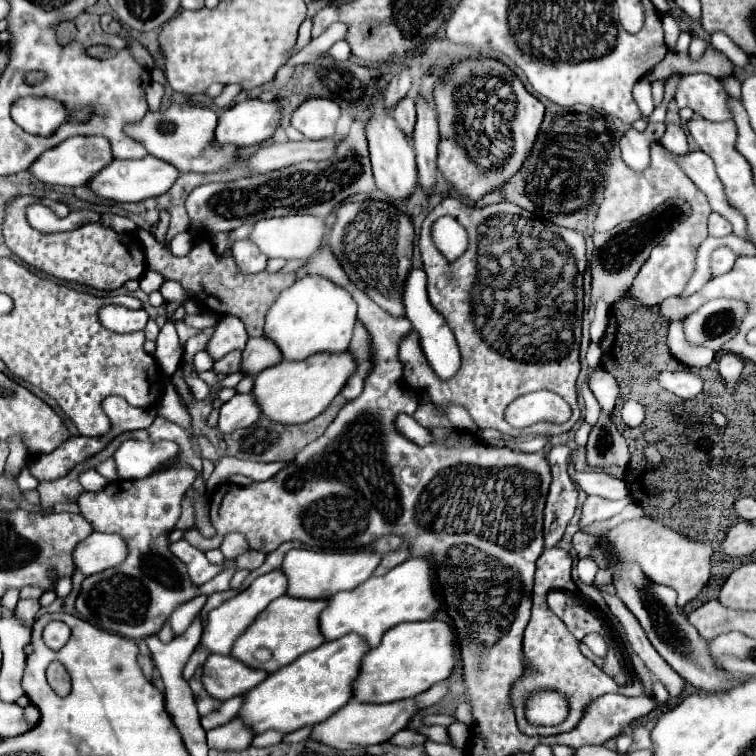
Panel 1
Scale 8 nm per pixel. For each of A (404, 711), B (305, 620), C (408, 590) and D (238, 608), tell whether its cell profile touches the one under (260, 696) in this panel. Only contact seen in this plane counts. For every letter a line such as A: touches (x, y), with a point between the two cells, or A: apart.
A: touches (333, 713)
B: touches (296, 658)
C: touches (351, 633)
D: apart

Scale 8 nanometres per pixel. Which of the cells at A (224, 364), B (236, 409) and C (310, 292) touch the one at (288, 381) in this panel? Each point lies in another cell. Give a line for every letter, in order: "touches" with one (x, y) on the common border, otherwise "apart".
A: apart
B: touches (256, 403)
C: touches (313, 355)

